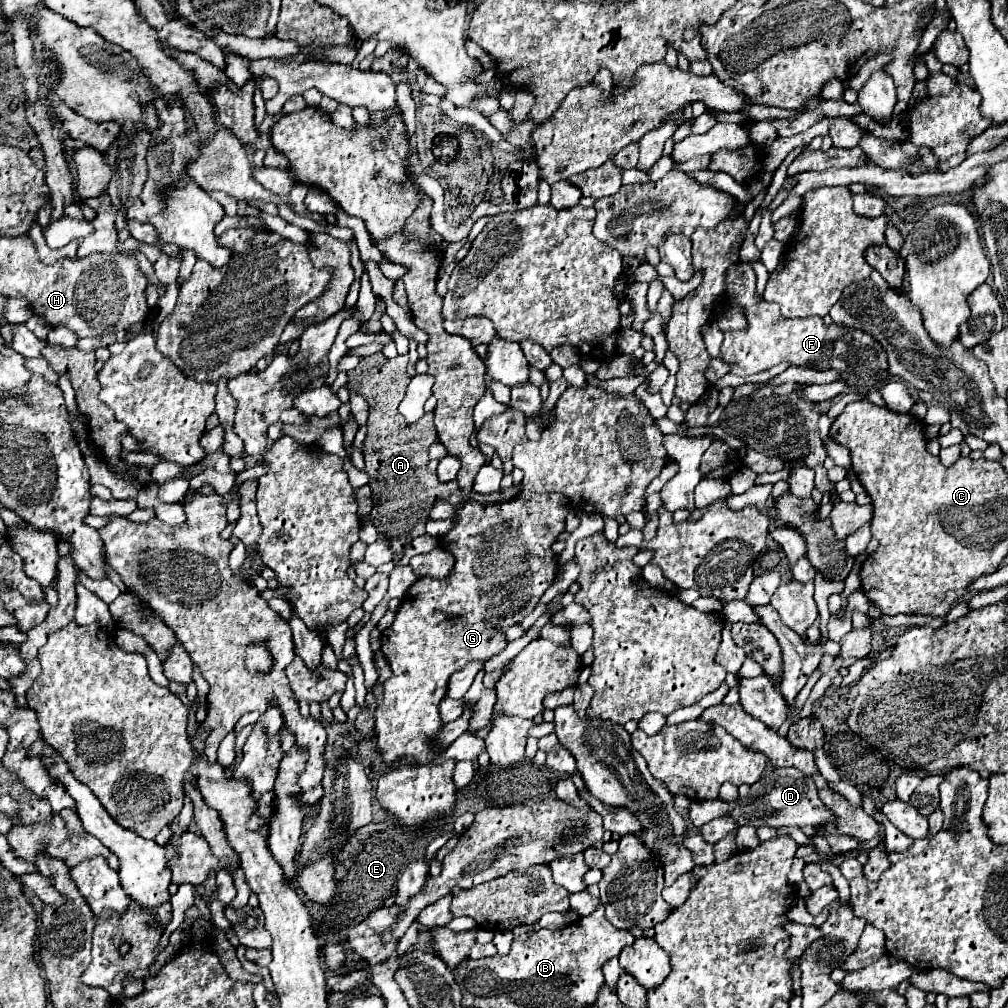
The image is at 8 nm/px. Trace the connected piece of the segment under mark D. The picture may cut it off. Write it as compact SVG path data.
M766 767L762 777L752 785L750 795L740 799L738 805L730 811L736 817L738 825L752 825L752 827L824 827L828 823L836 823L838 817L822 803L818 797L818 789L814 787L812 779L806 779L796 767Z

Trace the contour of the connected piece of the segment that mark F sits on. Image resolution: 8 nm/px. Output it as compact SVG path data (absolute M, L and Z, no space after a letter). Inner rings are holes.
M732 263L726 271L726 295L732 307L740 307L748 321L748 327L742 331L728 331L724 333L724 341L720 347L720 359L730 365L730 373L748 377L760 371L766 371L780 363L790 363L804 369L814 369L816 365L822 369L830 367L834 357L834 345L846 335L846 325L832 323L824 325L820 317L796 317L784 319L778 313L776 303L766 303L760 299L756 291L756 273L754 269L744 263Z

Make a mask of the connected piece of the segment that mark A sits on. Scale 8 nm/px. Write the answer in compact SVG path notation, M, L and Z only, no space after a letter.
M372 355L362 357L358 363L358 369L348 371L348 391L360 393L370 405L370 417L368 417L368 431L364 441L364 463L366 473L370 477L370 489L372 489L372 513L370 521L378 529L380 535L384 535L394 547L404 549L412 543L412 539L424 535L424 525L428 521L430 509L440 501L442 495L446 495L448 503L452 499L462 499L462 491L456 481L440 483L434 473L428 473L428 447L438 439L434 429L434 413L427 412L414 423L412 427L404 421L404 417L398 413L398 405L402 401L402 395L406 393L406 387L410 383L410 377L406 373L406 361L388 361L384 355Z

